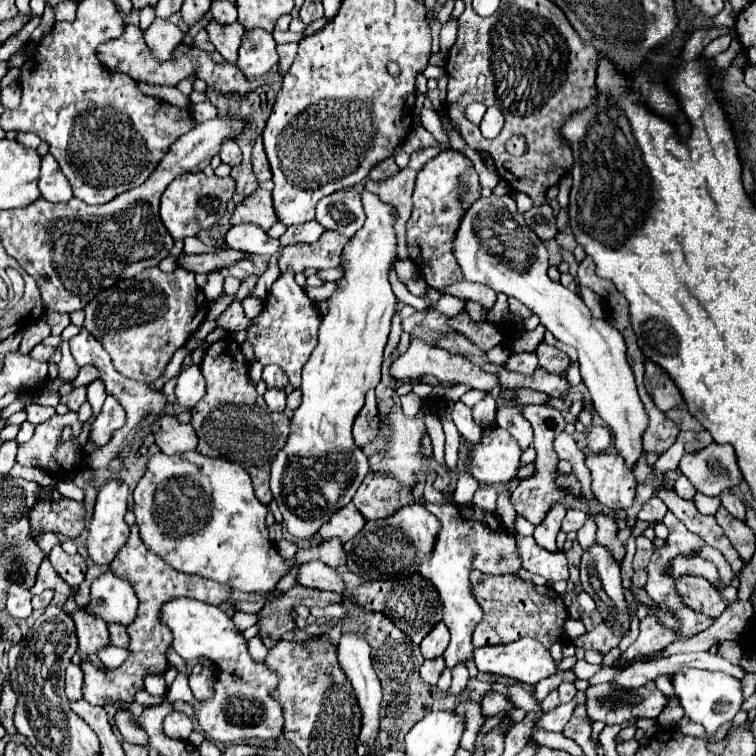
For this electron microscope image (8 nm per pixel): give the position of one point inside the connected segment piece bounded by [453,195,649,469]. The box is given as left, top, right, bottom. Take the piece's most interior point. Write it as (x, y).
(493, 246)

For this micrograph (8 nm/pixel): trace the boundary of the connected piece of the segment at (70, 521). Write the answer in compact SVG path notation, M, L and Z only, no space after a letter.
M61 497L59 501L53 499L39 499L31 513L31 539L41 533L55 533L65 539L75 539L85 529L85 509L83 503Z

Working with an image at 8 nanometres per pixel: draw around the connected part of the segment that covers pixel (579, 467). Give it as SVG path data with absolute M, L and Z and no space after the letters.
M563 431L555 437L553 449L559 455L559 459L569 459L573 463L573 475L577 475L577 479L581 481L585 489L585 499L593 501L593 495L589 493L589 469L585 469L585 453L577 447L575 439Z

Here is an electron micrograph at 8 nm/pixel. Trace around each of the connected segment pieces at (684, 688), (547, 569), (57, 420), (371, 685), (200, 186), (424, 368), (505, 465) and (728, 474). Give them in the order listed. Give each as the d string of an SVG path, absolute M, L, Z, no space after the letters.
M681 669L671 677L671 683L675 687L675 695L681 701L681 707L685 715L701 723L707 731L707 735L715 735L715 731L723 725L733 721L733 717L739 713L741 703L743 703L743 693L741 693L741 681L725 675L725 673L711 673L711 671L701 671L701 669Z
M515 535L515 541L517 541L517 553L521 557L521 569L541 575L553 583L561 581L561 579L569 579L567 557L563 551L549 553L549 551L541 549L533 537Z
M77 413L53 415L45 423L35 427L33 437L19 445L17 461L27 467L45 469L57 477L67 477L75 473L79 461L75 455L75 445L61 443L61 431L65 427L73 429L73 437L81 433L81 423L77 421Z
M353 633L341 635L339 643L337 643L337 659L339 659L339 667L343 669L343 673L347 675L357 703L361 707L361 733L359 733L359 741L367 747L367 751L373 755L375 753L375 739L379 733L379 707L381 707L381 683L379 677L371 665L371 647L369 643Z
M183 173L183 175L175 177L173 183L169 183L165 193L161 195L159 217L175 241L193 237L201 229L213 227L223 217L227 203L233 195L233 189L235 189L235 185L233 185L231 177L221 179L215 175L207 177L205 173Z
M415 339L411 343L411 347L407 349L407 353L403 353L393 365L391 365L391 375L395 379L415 379L419 375L435 375L439 381L455 381L455 383L463 383L469 389L483 389L483 391L491 391L493 387L497 387L497 379L485 371L481 371L477 365L473 365L471 361L467 361L463 355L457 353L449 353L445 349L439 347L431 347L419 339Z
M487 427L483 429L479 443L469 447L467 473L479 483L501 487L517 475L519 457L521 447L505 429Z
M711 443L701 453L685 455L679 469L707 497L719 497L725 489L733 489L743 481L731 445Z

